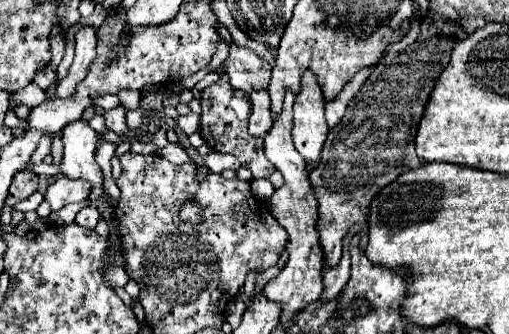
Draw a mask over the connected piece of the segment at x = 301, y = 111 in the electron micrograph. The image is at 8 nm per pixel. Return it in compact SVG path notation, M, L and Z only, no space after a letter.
M311 72L303 78L303 88L295 98L295 126L293 126L293 142L297 152L305 158L305 162L319 164L323 144L327 140L327 122L325 122L325 100L319 84L315 84L315 76Z

